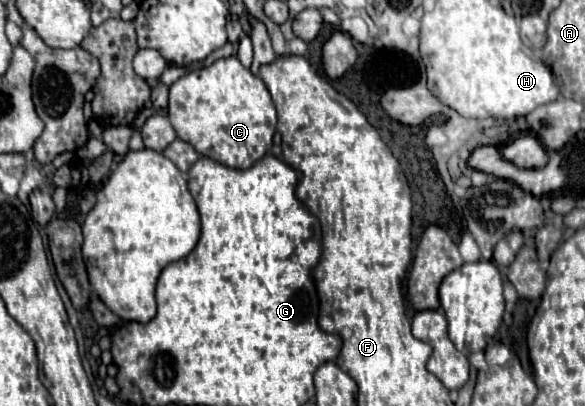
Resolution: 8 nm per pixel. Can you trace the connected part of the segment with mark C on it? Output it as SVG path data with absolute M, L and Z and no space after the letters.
M236 57L218 59L210 67L190 71L182 75L176 83L170 85L170 103L168 103L168 119L176 131L176 135L190 143L202 157L210 157L226 167L248 169L258 159L262 159L270 147L276 129L276 109L270 99L270 93L260 77L254 77L250 69L242 67Z

